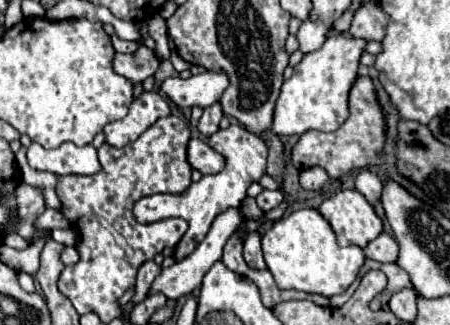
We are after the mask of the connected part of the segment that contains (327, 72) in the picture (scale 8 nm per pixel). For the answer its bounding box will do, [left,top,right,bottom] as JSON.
[271,32,365,136]

